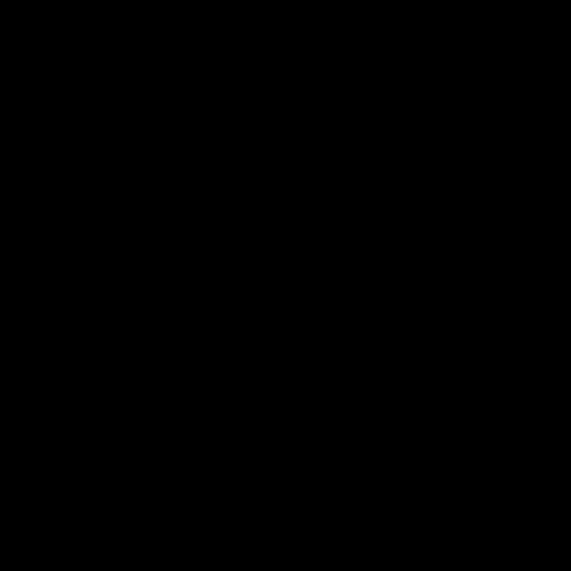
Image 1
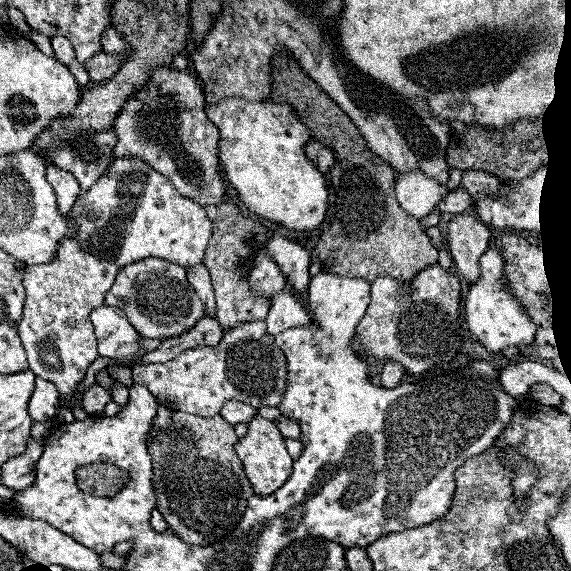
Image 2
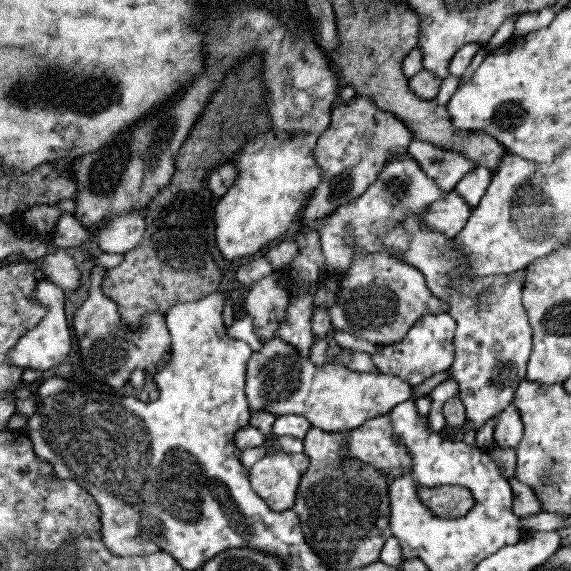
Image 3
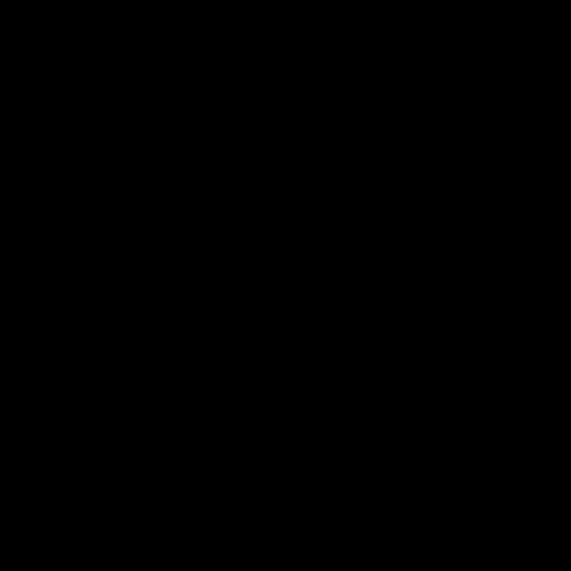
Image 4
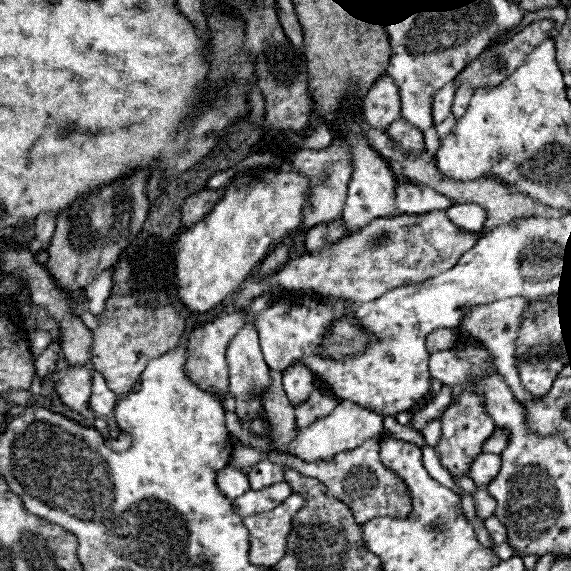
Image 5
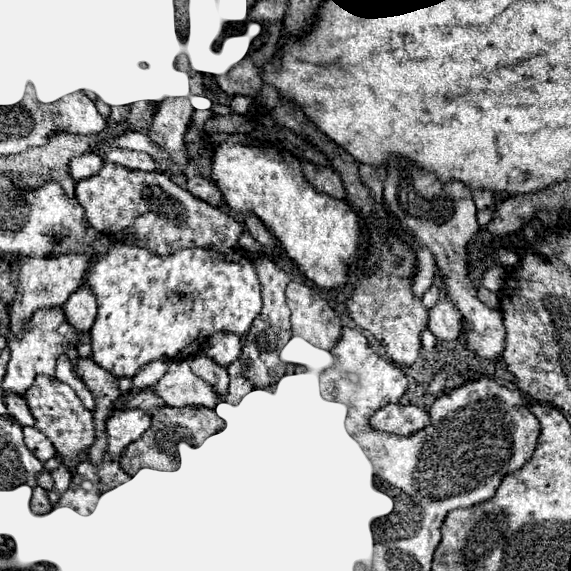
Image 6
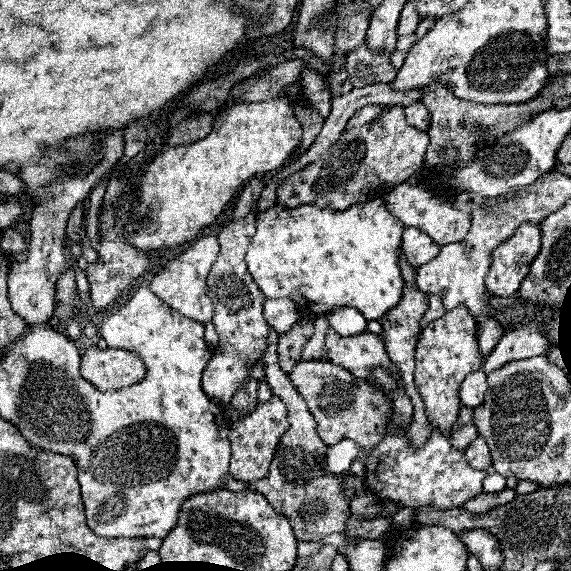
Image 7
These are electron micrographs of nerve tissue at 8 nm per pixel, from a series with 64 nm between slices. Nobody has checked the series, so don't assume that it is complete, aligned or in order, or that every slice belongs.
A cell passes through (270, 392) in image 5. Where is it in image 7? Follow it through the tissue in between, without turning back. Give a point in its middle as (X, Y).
(300, 490)

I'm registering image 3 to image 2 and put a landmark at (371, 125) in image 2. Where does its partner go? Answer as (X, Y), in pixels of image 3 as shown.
(162, 150)

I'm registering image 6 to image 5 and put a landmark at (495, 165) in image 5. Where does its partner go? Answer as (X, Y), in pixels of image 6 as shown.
(52, 117)

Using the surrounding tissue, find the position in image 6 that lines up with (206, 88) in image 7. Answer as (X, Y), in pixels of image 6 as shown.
(301, 136)

